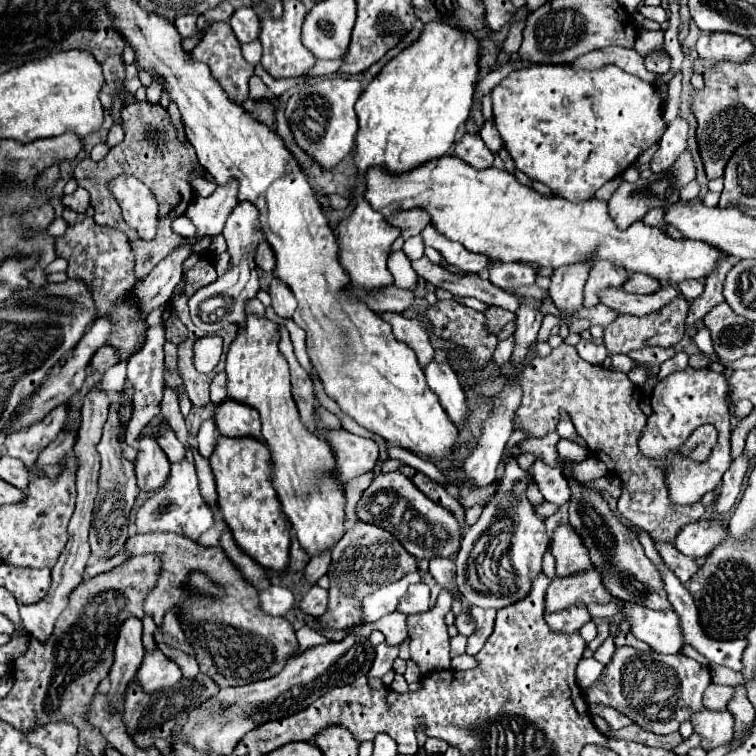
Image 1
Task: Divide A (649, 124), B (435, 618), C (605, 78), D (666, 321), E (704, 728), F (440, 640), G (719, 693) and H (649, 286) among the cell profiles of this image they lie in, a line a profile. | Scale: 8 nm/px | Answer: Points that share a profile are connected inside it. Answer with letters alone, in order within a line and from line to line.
A C
B F
D
E
G
H

